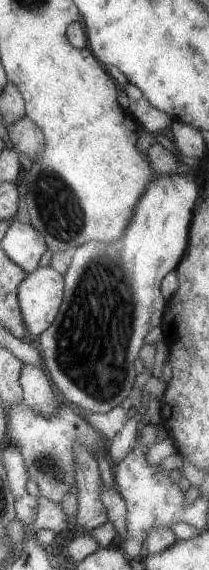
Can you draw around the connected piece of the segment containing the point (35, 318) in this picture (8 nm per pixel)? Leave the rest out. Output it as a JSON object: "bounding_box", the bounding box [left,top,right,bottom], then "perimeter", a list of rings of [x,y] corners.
{"bounding_box":[18,266,64,340],"perimeter":[[[51,266],[36,268],[18,285],[18,302],[31,340],[50,328],[60,310],[64,289],[64,275]]]}

